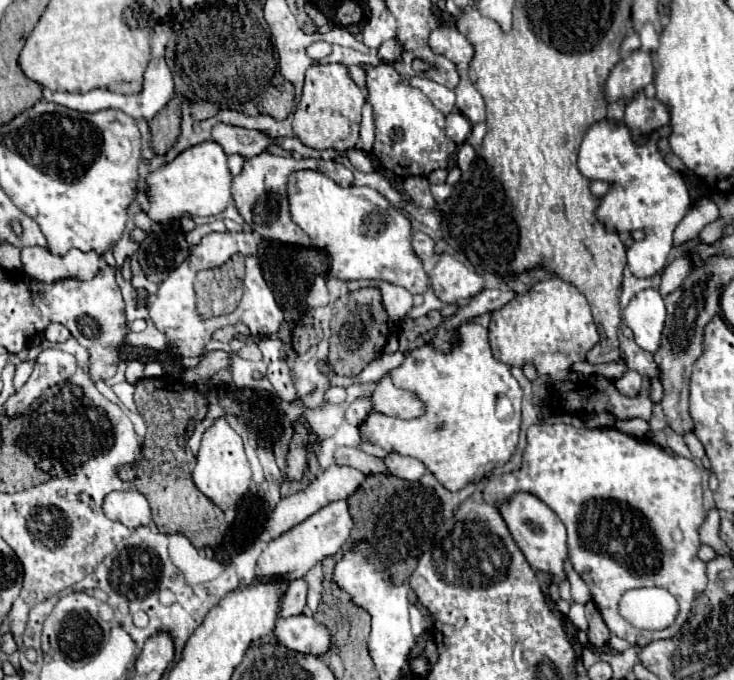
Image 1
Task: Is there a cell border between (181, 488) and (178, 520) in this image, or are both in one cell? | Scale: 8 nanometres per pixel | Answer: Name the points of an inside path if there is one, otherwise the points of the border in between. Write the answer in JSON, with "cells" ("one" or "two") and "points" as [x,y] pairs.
{"cells":"one","points":[[176,504]]}

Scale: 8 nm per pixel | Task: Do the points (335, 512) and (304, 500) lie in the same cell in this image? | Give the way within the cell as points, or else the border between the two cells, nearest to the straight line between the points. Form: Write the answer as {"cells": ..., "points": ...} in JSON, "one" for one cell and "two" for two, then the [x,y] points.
{"cells":"two","points":[[265,543],[278,539],[283,533],[290,531],[295,525],[299,525],[299,523],[302,523],[311,515],[326,507],[329,503],[347,500]]}

